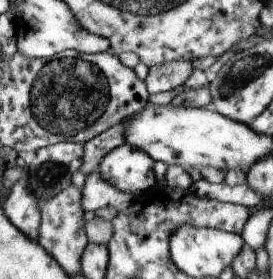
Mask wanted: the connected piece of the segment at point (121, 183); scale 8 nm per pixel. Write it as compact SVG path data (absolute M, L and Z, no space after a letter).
M124 142L101 160L101 178L121 192L140 194L156 184L155 160Z

